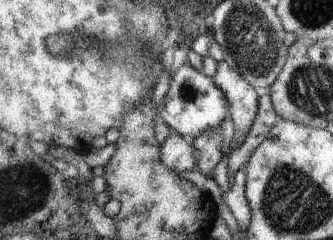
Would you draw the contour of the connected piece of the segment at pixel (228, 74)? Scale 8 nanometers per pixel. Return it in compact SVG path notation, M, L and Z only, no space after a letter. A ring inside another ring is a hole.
M225 60L218 61L214 81L228 98L229 117L234 127L233 140L236 146L240 146L246 140L256 119L259 94Z

